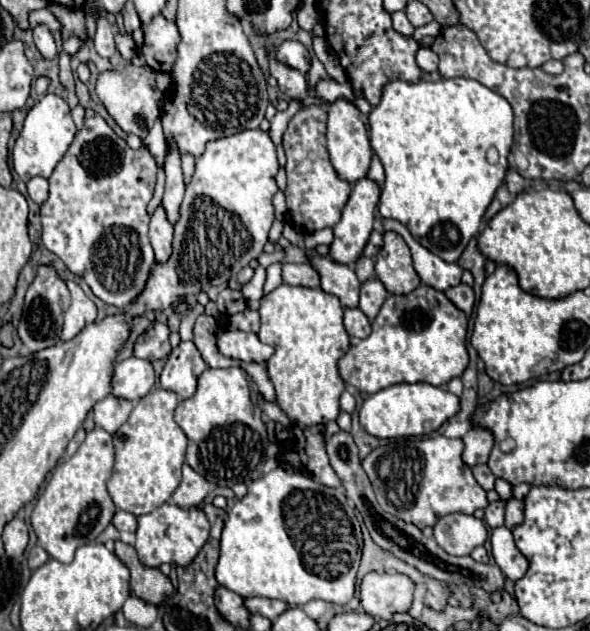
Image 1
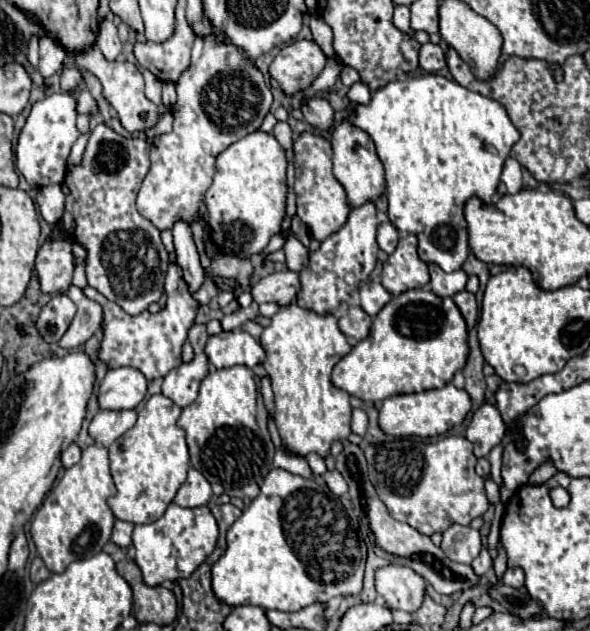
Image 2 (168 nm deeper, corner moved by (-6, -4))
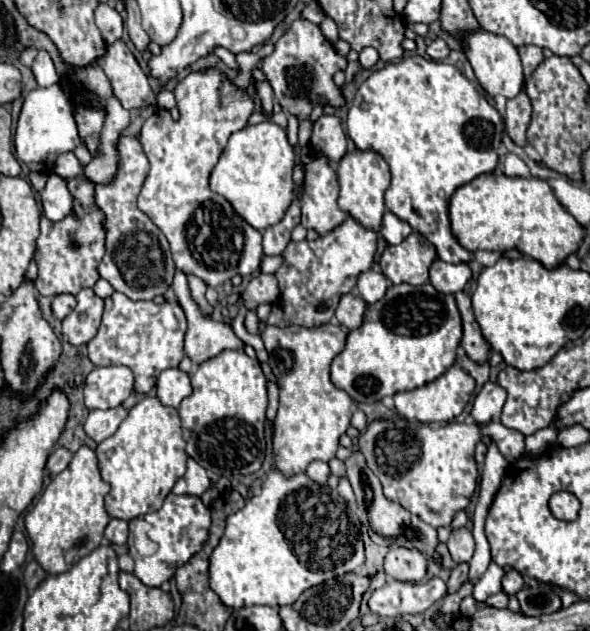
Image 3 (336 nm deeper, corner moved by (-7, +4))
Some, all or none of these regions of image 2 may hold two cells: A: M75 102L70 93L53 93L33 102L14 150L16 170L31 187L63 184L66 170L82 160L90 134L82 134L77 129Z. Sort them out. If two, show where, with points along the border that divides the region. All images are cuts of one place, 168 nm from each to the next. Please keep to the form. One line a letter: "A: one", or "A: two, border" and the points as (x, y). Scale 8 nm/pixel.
A: two, border (81, 133), (71, 146), (68, 157), (65, 160), (67, 168)

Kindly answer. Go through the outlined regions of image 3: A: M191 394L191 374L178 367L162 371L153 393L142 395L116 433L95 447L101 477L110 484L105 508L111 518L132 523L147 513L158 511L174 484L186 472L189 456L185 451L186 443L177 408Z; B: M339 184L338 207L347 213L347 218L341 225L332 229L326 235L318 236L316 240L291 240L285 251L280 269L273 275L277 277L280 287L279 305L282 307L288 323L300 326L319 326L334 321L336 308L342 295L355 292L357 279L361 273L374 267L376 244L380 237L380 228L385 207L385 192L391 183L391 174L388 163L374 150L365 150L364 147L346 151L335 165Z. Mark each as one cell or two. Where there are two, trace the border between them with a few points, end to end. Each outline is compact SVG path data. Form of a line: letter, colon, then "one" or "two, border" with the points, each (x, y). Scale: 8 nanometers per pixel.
A: two, border (153, 391), (164, 404), (176, 408)
B: two, border (347, 216), (355, 218), (367, 228), (372, 228), (379, 235)

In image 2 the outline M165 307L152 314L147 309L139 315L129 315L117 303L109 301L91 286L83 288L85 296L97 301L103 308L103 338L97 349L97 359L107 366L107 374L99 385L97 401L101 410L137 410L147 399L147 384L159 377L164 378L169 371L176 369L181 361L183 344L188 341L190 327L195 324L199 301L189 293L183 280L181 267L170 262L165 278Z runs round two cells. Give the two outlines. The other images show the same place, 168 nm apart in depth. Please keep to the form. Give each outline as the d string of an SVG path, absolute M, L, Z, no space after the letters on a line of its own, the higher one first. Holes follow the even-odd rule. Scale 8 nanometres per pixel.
M170 262L165 278L165 293L167 300L165 307L158 313L152 314L147 309L139 315L129 315L117 303L109 301L91 286L83 288L85 296L97 301L103 308L103 338L97 349L97 359L103 361L108 370L118 367L134 367L143 373L147 381L159 377L164 378L169 371L176 369L181 361L183 344L188 341L190 327L195 324L199 301L189 293L183 280L181 267L176 262Z
M118 367L107 371L103 381L99 385L99 393L97 393L97 401L101 410L137 410L143 405L147 399L147 384L143 373L134 367Z

